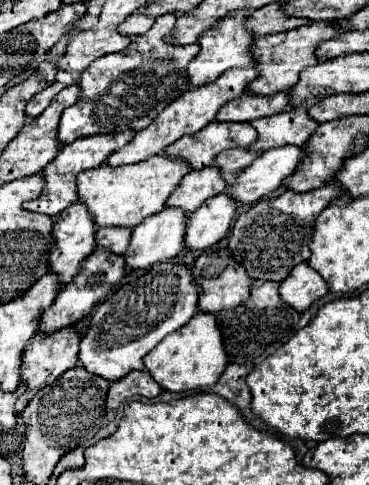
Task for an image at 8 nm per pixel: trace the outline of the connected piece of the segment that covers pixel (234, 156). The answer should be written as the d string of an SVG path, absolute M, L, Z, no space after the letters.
M230 148L230 150L224 150L216 160L214 164L218 164L218 168L222 170L222 178L228 182L228 184L234 184L238 174L248 168L262 152L250 152L248 148Z

